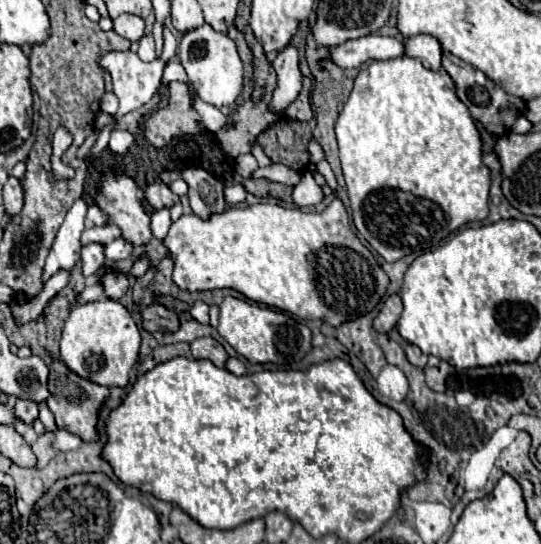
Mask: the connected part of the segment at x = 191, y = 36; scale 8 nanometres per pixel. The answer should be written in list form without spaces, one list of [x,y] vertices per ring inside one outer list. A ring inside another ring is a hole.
[[[208,23],[184,33],[180,39],[178,57],[188,73],[188,79],[194,83],[198,95],[204,101],[208,101],[216,107],[224,107],[224,105],[230,105],[236,101],[236,97],[242,91],[244,73],[242,73],[242,61],[238,57],[236,45],[226,33],[212,29]]]

